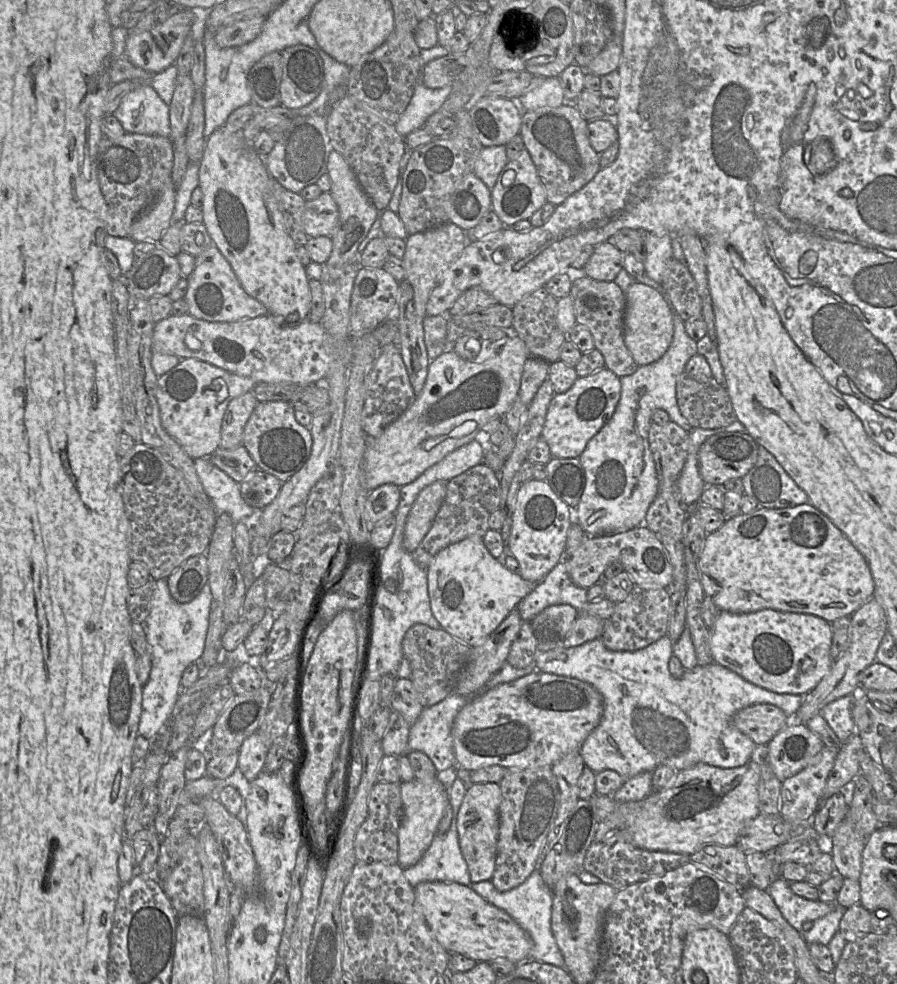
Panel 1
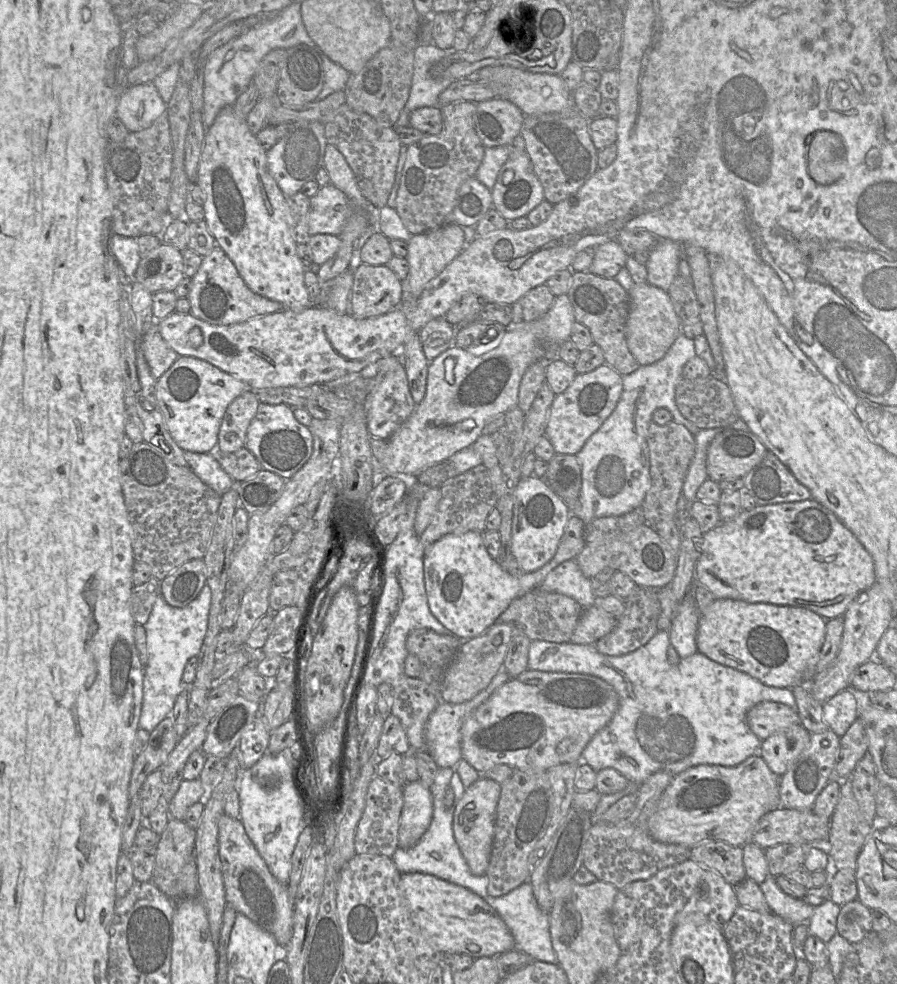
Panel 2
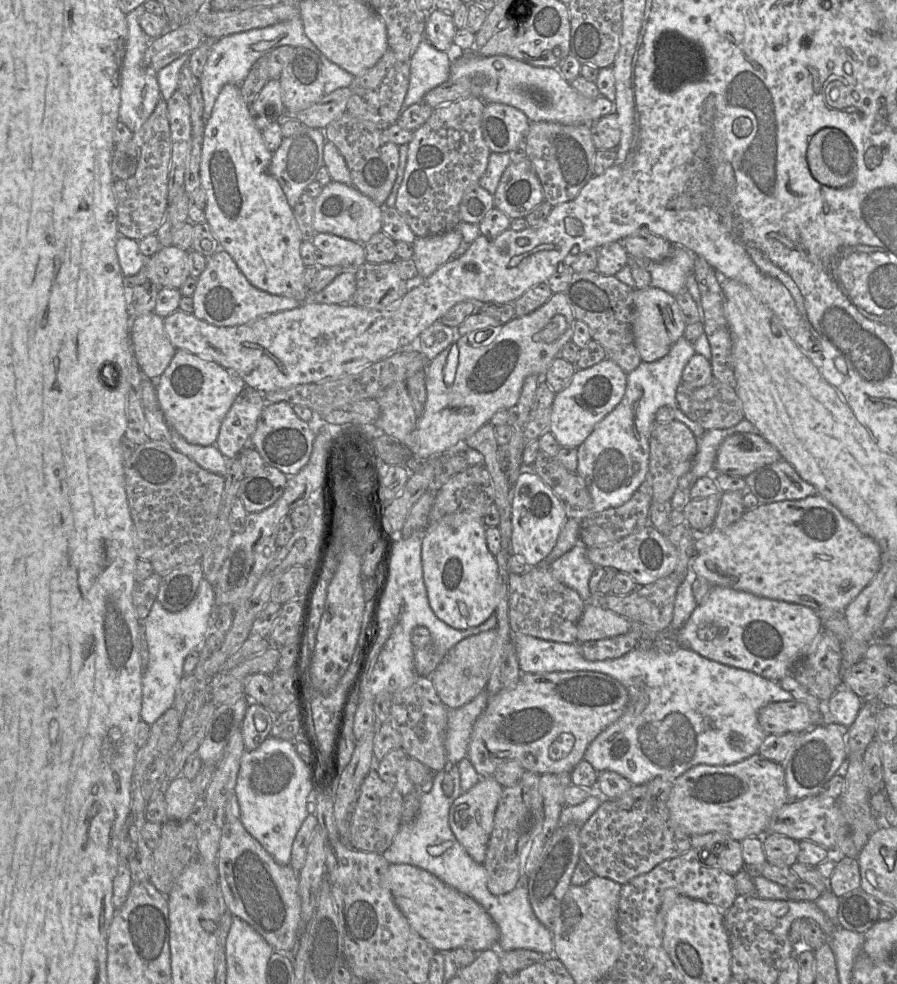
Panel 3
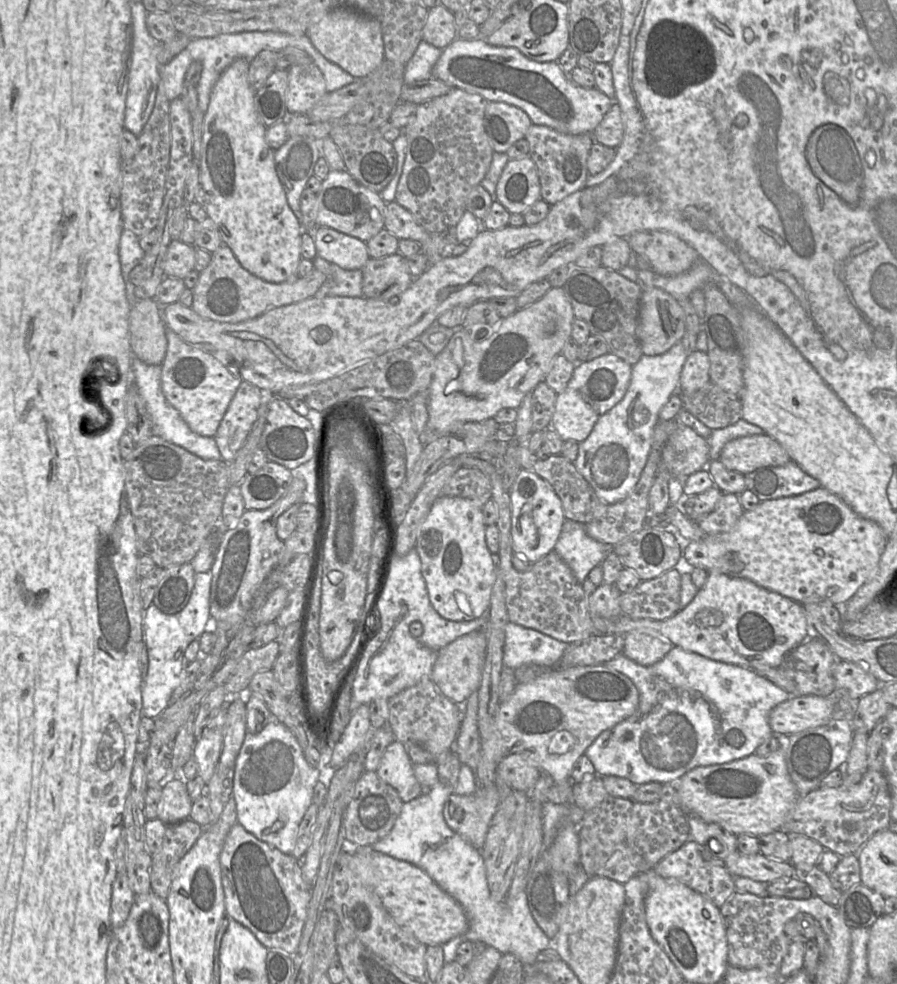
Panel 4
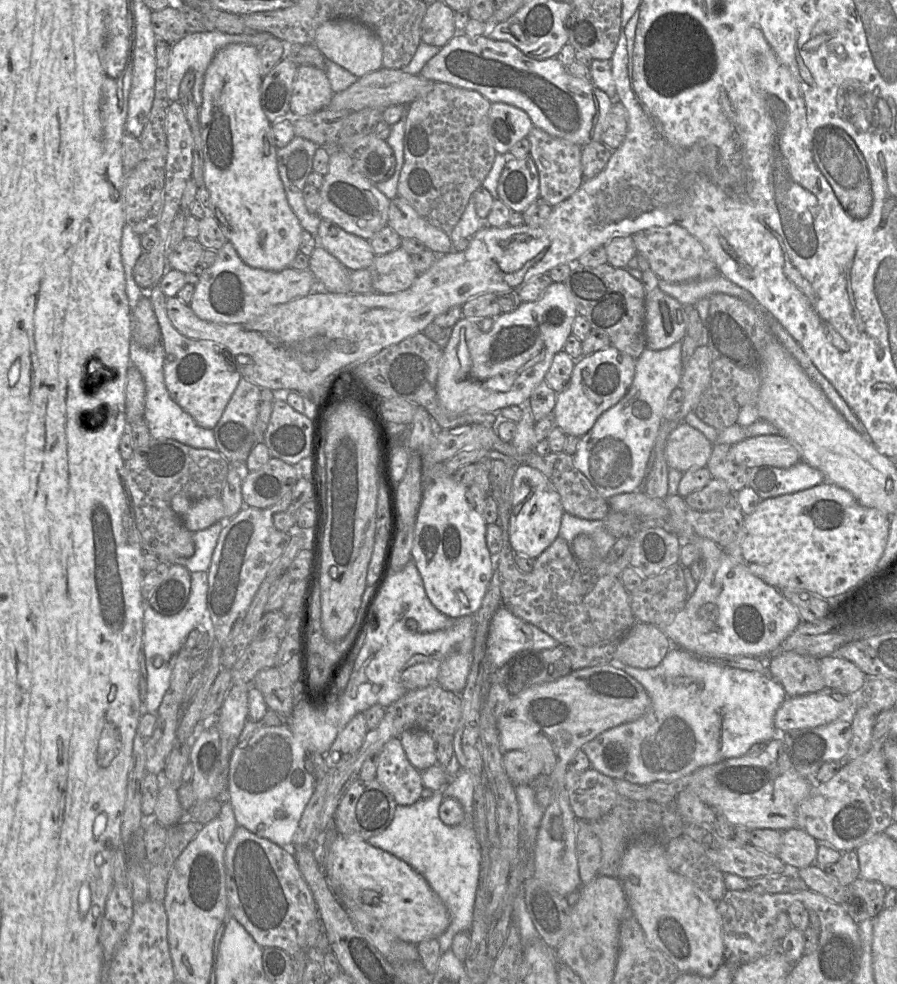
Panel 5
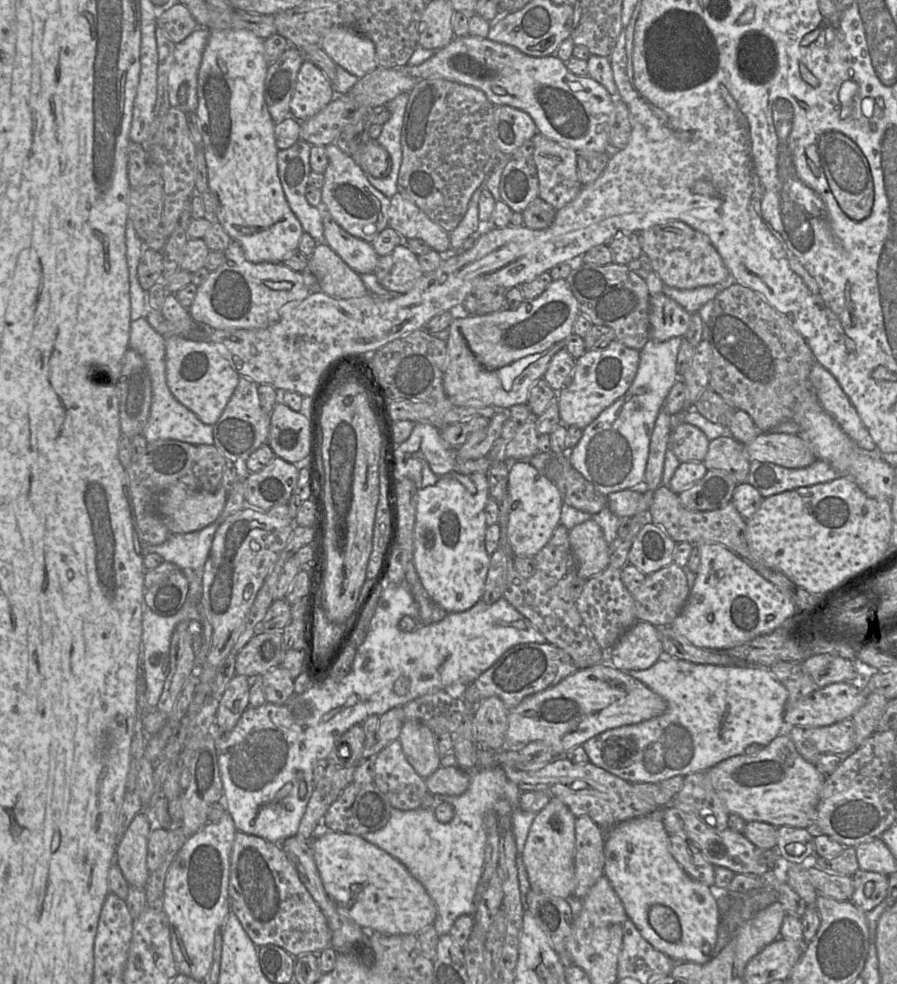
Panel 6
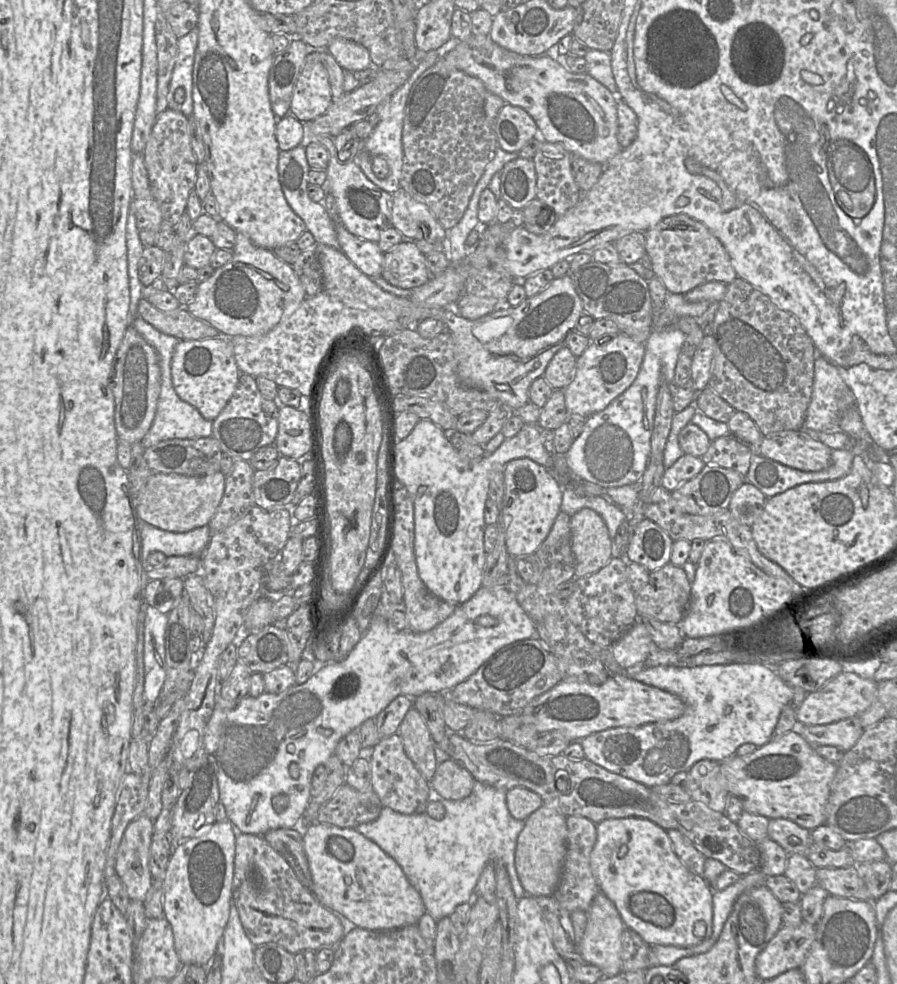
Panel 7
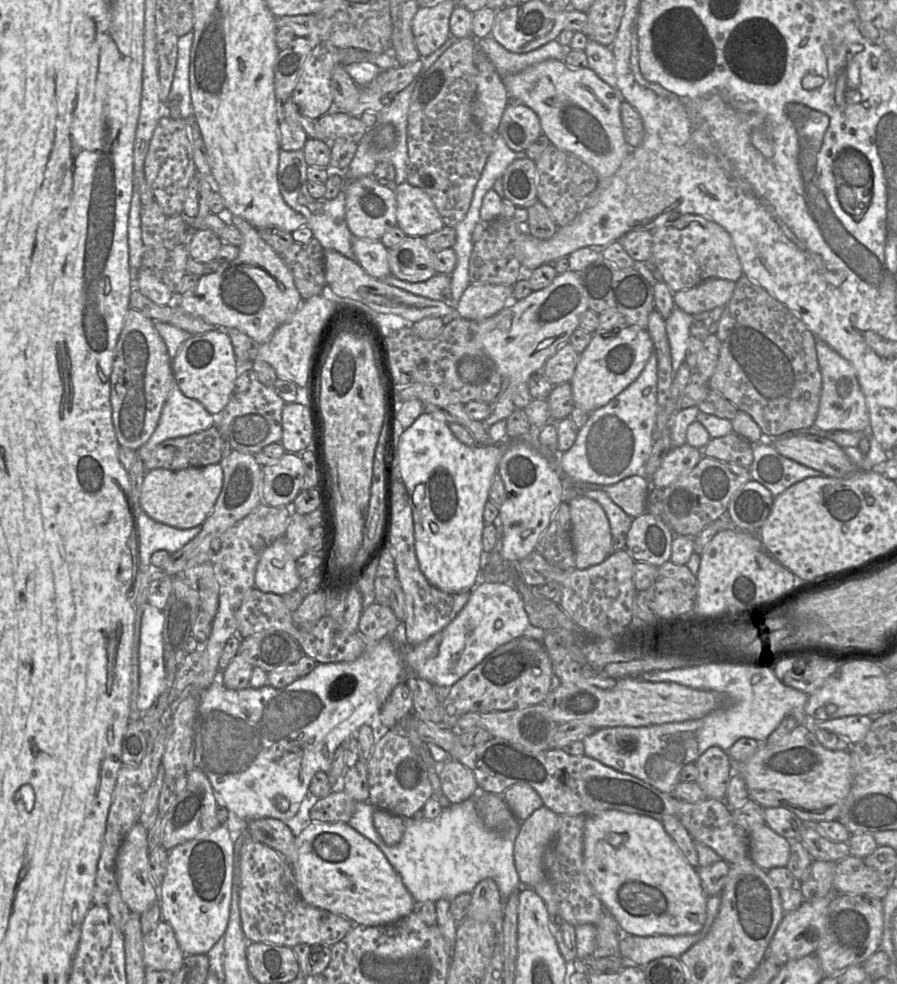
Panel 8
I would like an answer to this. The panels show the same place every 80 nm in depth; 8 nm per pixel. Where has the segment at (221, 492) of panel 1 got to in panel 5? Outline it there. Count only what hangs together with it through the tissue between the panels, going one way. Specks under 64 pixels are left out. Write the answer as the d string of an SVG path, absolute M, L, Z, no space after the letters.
M131 330L131 345L130 345L131 366L136 367L144 379L145 388L146 388L146 405L145 405L145 412L144 412L144 420L149 428L152 439L173 439L182 444L185 444L185 445L188 445L194 448L217 450L217 444L216 444L216 440L214 437L213 429L206 429L206 428L199 426L195 422L195 420L192 418L192 416L189 413L187 413L184 409L182 409L170 396L166 388L165 381L164 381L164 359L165 359L165 350L162 344L158 344L157 346L153 348L144 348L132 340L132 330Z

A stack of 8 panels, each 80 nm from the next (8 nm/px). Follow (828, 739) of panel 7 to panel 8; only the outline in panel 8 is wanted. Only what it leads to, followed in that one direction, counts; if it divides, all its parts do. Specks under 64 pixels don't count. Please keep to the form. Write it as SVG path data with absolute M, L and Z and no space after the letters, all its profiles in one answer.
M853 715L827 721L813 721L812 728L822 728L835 734L844 736L850 746L862 741L867 735L874 717Z

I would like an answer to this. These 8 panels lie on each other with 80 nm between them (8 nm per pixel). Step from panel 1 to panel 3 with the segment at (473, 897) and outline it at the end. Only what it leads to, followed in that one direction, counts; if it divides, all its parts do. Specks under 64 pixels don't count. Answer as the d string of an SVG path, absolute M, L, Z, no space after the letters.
M390 864L387 885L411 928L434 950L445 952L467 948L479 953L496 947L499 929L485 909L432 873L409 864Z

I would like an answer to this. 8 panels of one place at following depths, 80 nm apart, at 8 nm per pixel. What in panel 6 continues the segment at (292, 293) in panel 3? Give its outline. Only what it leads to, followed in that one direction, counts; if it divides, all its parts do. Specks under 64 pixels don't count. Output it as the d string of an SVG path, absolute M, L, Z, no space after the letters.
M210 30L198 71L198 107L195 111L203 138L209 190L216 200L216 219L232 239L237 240L248 261L283 263L298 249L303 227L292 212L278 176L273 121L264 99L264 81L268 64L264 39L248 30Z

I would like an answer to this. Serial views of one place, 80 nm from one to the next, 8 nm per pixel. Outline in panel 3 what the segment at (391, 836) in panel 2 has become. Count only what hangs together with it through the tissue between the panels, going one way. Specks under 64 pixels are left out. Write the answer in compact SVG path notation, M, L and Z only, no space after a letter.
M375 769L363 780L351 813L349 845L365 852L382 854L392 844L402 824L404 796L393 786L383 781Z

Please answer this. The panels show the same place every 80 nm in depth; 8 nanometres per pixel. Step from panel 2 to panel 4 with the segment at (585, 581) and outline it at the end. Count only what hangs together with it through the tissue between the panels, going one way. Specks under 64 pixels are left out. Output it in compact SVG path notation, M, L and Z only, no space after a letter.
M565 519L554 551L582 584L589 572L601 565L610 547L591 538L586 533L585 524Z

